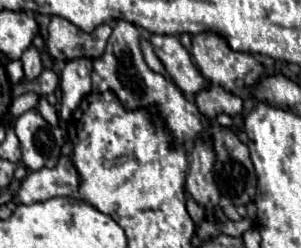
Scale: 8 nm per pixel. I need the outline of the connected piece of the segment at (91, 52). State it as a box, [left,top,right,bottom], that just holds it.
[46,17,112,61]

